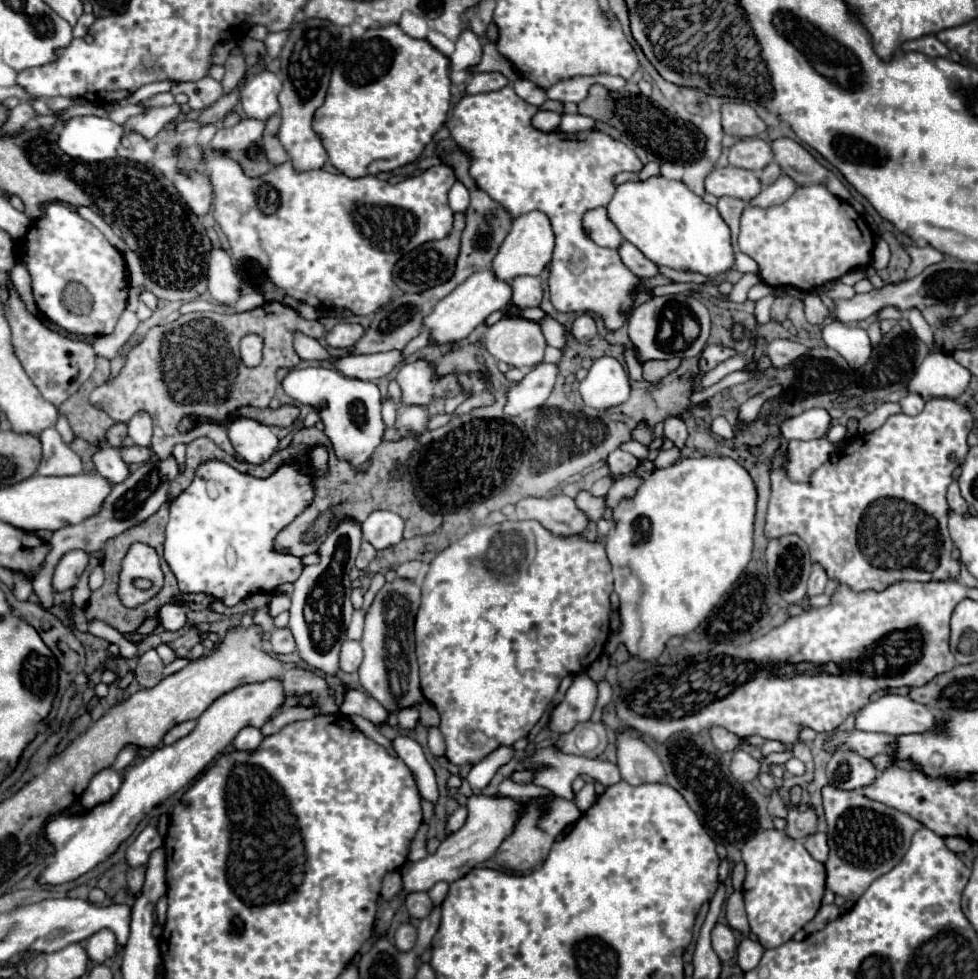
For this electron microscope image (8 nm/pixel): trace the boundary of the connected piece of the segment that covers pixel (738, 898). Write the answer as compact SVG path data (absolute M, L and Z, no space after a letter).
M733 891L727 897L725 911L727 911L727 921L735 931L739 931L743 935L751 933L749 923L747 923L747 915L745 915L745 909L743 909L743 893L741 891Z

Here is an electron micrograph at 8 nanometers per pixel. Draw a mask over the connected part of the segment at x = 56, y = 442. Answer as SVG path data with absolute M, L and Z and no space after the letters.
M47 427L39 433L43 445L43 461L39 463L39 475L79 475L83 473L81 457L63 443L55 427Z

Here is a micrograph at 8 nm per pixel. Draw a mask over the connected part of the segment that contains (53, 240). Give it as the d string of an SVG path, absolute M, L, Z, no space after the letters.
M61 201L49 203L45 215L33 221L29 233L25 235L25 251L23 261L33 279L33 297L39 313L47 317L47 321L57 327L73 333L73 335L107 335L115 329L115 323L125 309L127 301L127 269L123 255L103 237L103 233L85 221L75 209L67 207Z

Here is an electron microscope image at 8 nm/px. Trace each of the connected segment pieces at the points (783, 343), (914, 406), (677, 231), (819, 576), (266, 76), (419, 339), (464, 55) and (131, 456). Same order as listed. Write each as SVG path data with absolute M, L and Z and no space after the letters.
M775 339L775 341L769 341L767 345L767 355L771 359L771 363L775 367L789 367L797 357L801 355L807 355L809 349L801 343L795 343L795 341L789 341L789 339Z
M907 395L907 397L903 397L899 401L899 405L901 405L901 409L903 409L905 415L917 415L917 413L921 413L925 401L921 397L917 397L917 395Z
M653 175L645 181L627 181L615 187L607 215L621 237L633 243L655 265L679 271L697 271L709 277L733 267L731 233L719 211L697 197L683 181Z
M813 565L813 573L809 577L809 587L807 587L807 595L809 597L815 597L815 595L821 595L825 585L827 585L827 577L825 577L825 571L819 567L819 565Z
M261 71L251 77L241 89L241 105L247 117L267 119L279 111L277 95L281 91L281 81L271 71Z
M425 329L425 331L421 331L405 349L403 349L403 355L405 357L409 357L411 353L415 353L415 351L419 351L419 349L423 349L427 343L429 343L429 339L431 339L431 333L429 333L429 329Z
M463 31L455 43L455 51L449 57L451 61L451 69L457 71L467 71L469 67L477 65L477 61L481 59L481 39L471 31Z
M133 445L133 447L121 447L121 459L125 463L145 463L151 459L151 451L147 447L139 447L139 445Z

